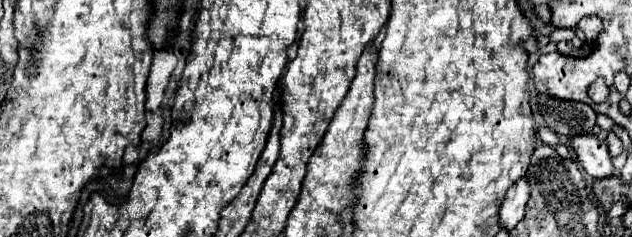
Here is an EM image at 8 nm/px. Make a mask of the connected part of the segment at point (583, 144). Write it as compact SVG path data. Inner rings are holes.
M581 134L581 136L571 138L571 146L577 154L577 160L581 162L581 166L585 168L589 176L603 180L615 174L605 142L599 142L591 134Z

